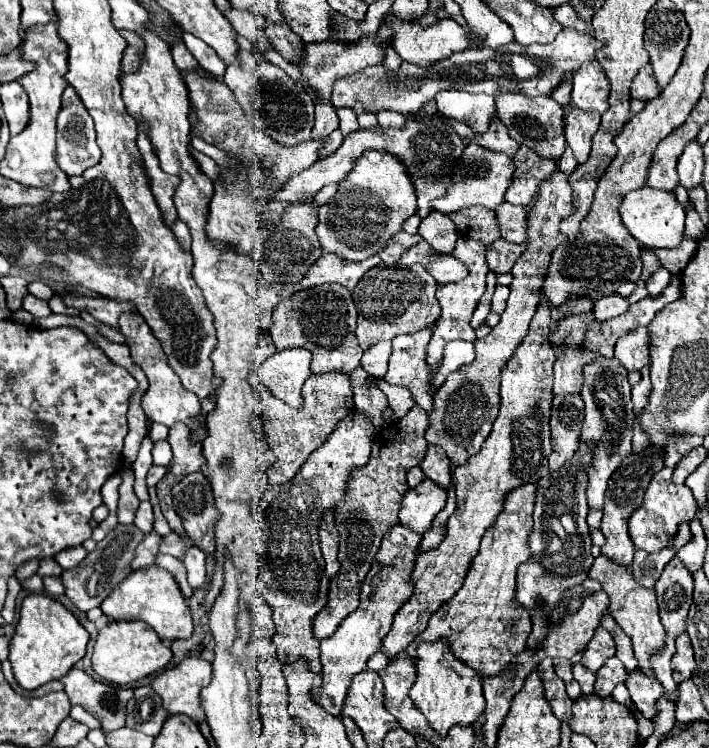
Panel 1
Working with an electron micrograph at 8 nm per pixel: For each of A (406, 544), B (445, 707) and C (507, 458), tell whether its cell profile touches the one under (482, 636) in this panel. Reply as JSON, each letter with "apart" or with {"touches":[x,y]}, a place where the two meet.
{"A":"apart","B":{"touches":[452,653]},"C":{"touches":[470,562]}}

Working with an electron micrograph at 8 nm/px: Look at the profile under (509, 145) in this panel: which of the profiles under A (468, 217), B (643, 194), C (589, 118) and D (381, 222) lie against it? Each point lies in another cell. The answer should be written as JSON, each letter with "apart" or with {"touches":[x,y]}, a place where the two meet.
{"A":"apart","B":"apart","C":"apart","D":"apart"}

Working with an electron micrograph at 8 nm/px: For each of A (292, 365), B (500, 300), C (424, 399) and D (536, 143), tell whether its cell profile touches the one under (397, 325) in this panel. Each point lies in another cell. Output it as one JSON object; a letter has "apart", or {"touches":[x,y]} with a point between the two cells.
{"A":"apart","B":"apart","C":{"touches":[410,333]},"D":"apart"}

